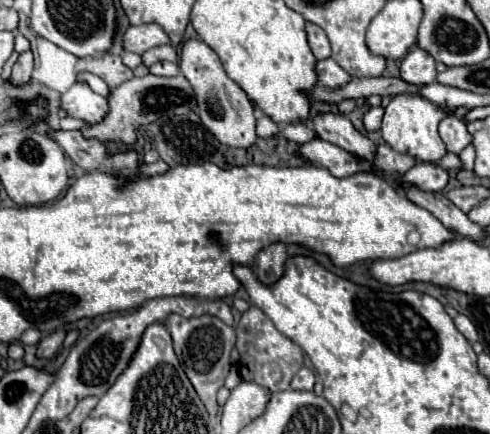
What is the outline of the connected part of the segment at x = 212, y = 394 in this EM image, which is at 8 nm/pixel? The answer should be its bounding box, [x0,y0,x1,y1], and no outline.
[167,313,235,415]

